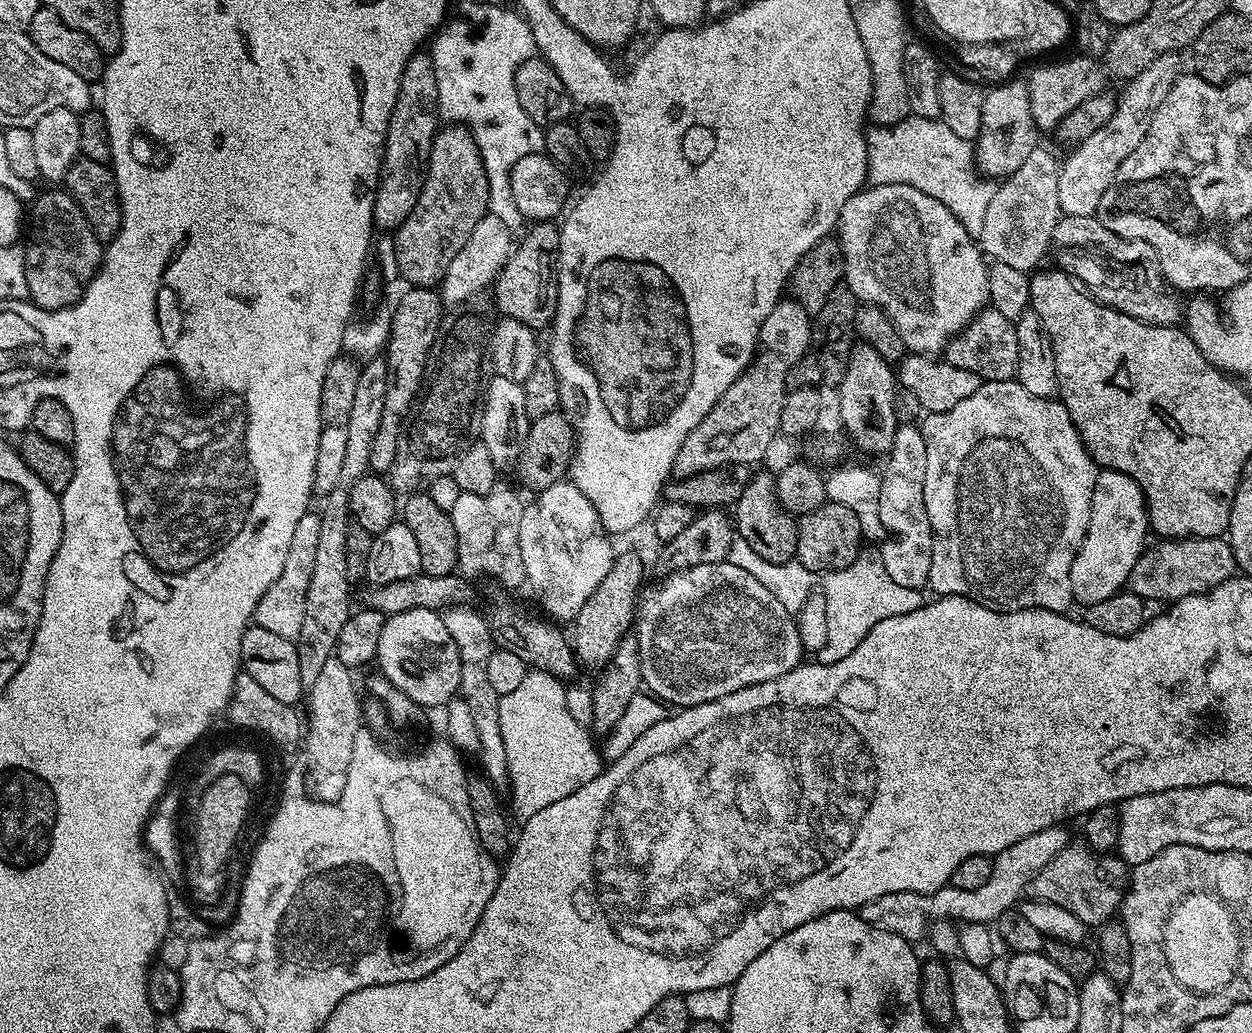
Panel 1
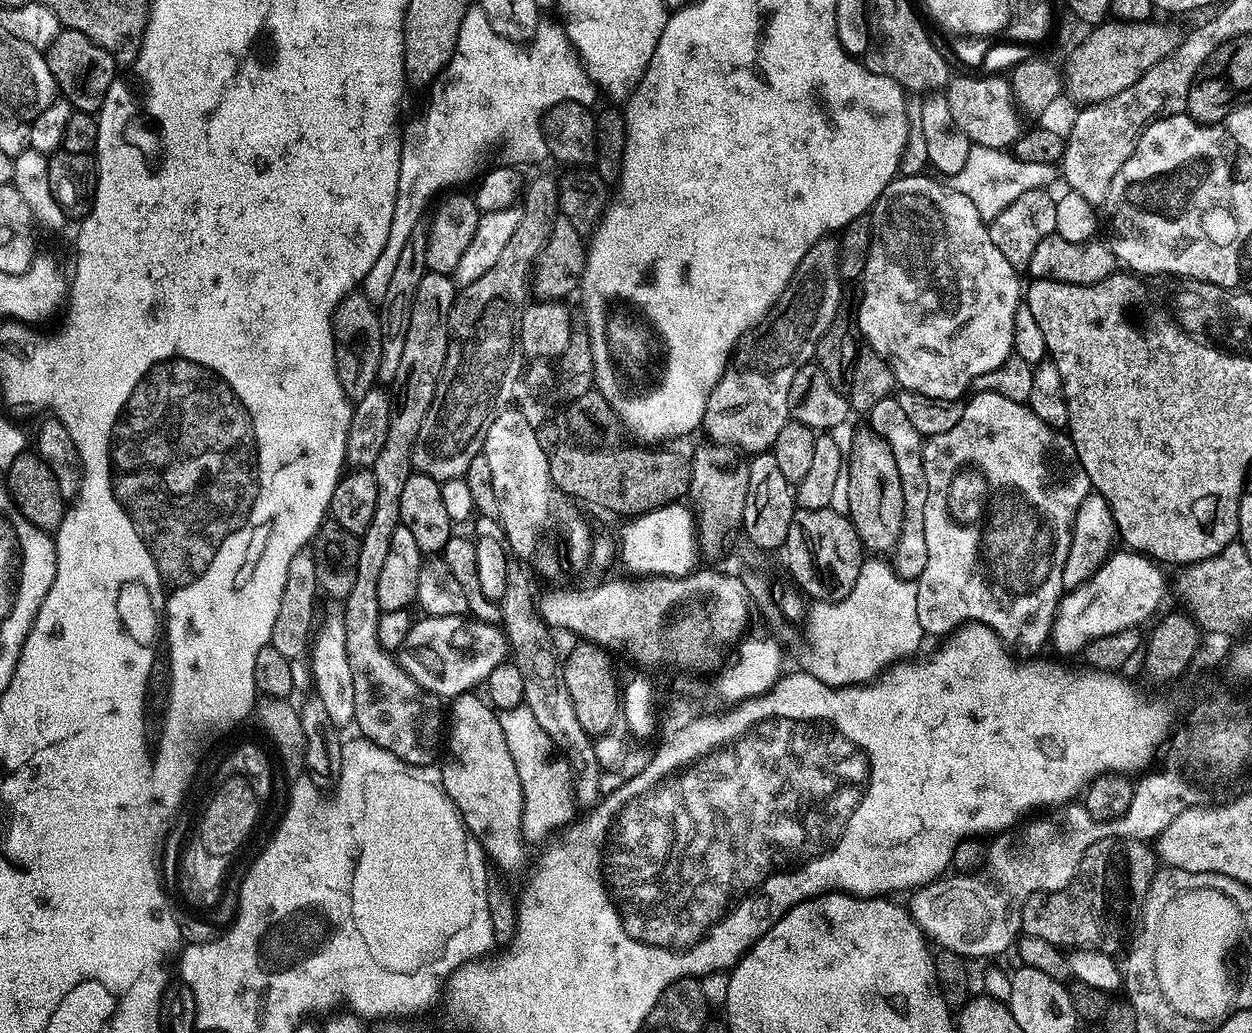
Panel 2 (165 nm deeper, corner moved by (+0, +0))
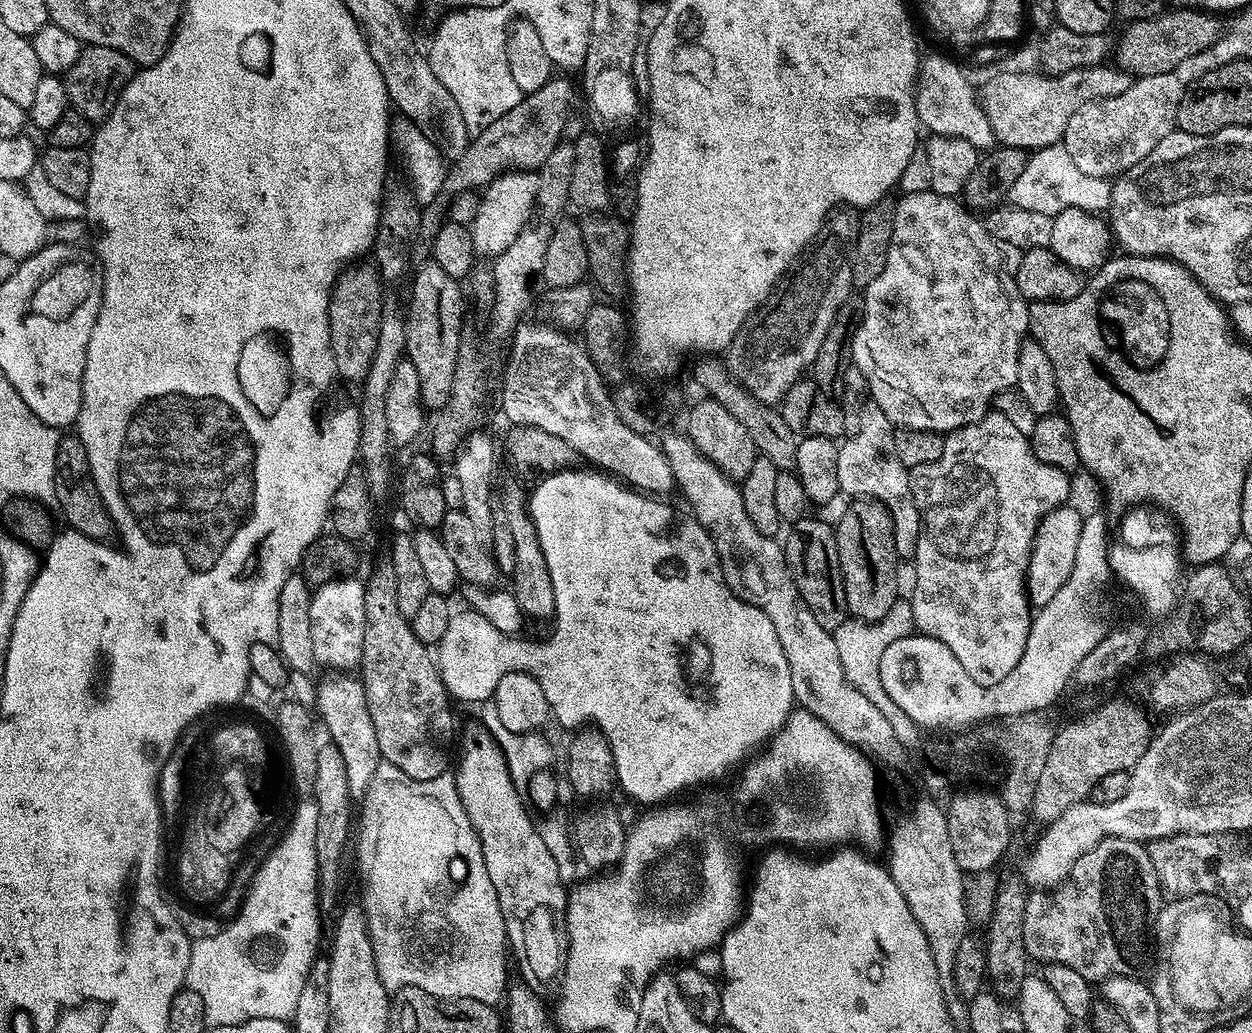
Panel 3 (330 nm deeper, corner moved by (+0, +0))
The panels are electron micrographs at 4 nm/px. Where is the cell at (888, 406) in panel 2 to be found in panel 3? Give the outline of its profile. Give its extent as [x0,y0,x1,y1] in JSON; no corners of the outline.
[838,402,920,558]

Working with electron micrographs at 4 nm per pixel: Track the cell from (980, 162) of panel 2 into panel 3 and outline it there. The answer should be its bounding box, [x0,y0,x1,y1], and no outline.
[1007,143,1112,217]

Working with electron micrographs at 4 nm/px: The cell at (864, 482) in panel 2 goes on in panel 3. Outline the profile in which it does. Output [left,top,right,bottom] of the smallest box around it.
[835,500,899,623]

